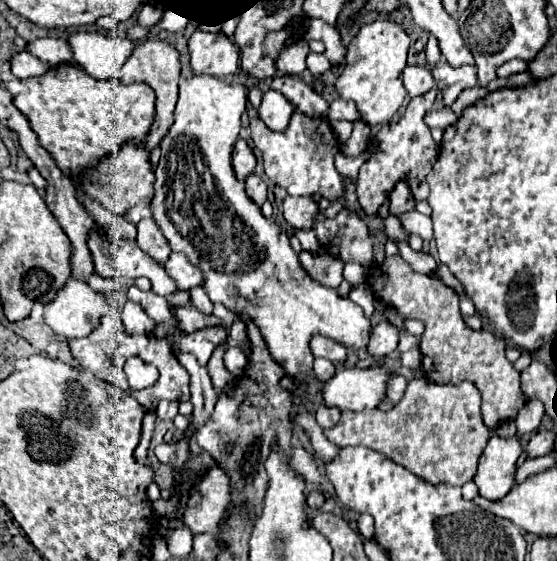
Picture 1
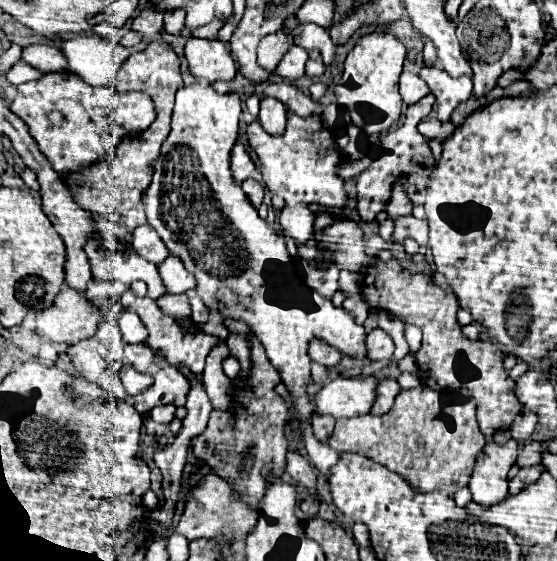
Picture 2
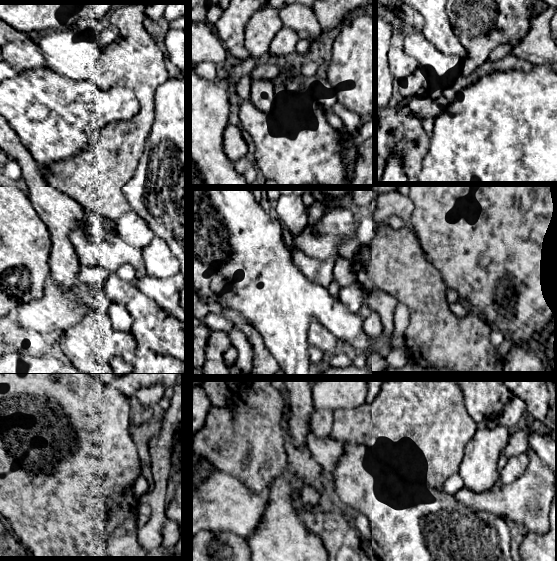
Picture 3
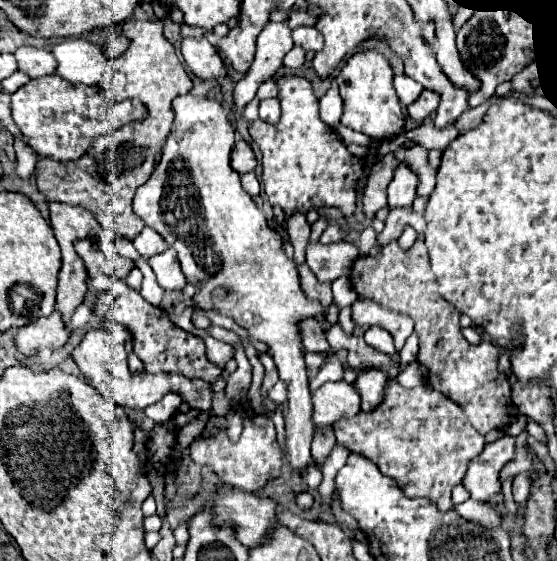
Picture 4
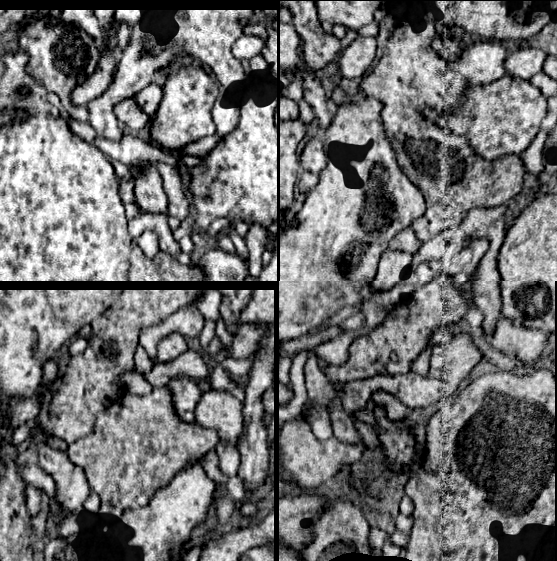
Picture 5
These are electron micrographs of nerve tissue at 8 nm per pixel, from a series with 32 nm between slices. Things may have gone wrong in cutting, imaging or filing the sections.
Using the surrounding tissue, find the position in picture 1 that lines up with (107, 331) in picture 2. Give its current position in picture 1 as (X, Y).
(110, 326)

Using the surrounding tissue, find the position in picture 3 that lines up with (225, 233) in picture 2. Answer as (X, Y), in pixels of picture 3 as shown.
(221, 223)

